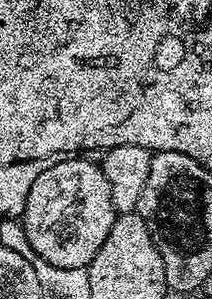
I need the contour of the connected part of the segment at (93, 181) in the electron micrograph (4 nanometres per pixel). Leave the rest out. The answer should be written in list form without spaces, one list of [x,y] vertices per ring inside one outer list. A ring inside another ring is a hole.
[[[59,158],[49,170],[44,170],[38,176],[37,182],[29,190],[29,202],[25,202],[25,210],[21,217],[21,223],[25,230],[25,238],[29,246],[49,266],[61,266],[62,268],[86,268],[93,262],[97,250],[101,250],[101,242],[109,238],[109,230],[116,218],[111,187],[107,181],[107,175],[98,163],[91,158]]]

